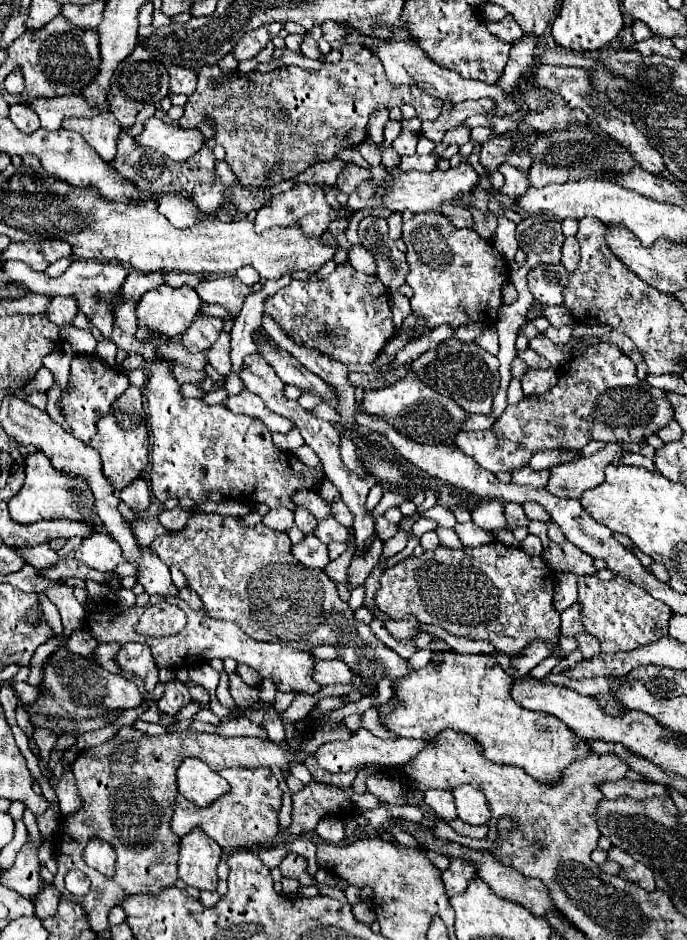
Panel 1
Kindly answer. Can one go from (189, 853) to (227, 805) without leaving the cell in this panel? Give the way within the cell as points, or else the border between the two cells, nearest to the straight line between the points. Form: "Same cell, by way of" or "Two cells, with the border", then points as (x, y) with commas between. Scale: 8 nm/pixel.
Two cells, with the border (181, 837), (190, 833), (193, 829), (200, 828), (200, 830), (203, 830), (212, 840), (215, 840), (220, 845), (225, 857)

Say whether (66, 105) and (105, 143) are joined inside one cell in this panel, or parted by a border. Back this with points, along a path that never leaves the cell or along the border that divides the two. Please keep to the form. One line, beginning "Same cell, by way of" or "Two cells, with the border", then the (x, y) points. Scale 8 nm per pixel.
Two cells, with the border (62, 127), (64, 120), (70, 119), (71, 117), (91, 118), (92, 116), (97, 116), (98, 114), (101, 114), (103, 111), (109, 111)

